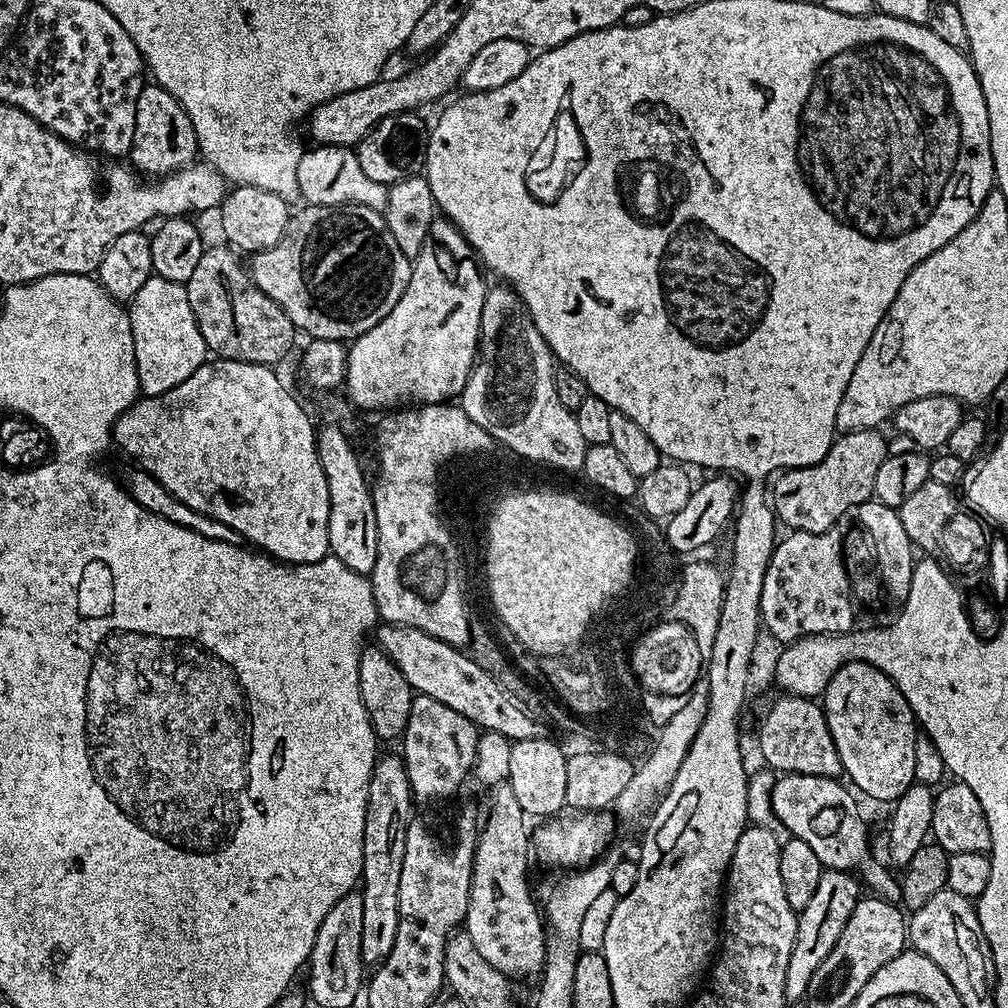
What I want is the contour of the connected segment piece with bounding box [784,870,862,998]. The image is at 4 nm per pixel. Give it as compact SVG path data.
M821 871L818 887L810 897L810 902L806 902L806 906L796 918L796 941L794 950L790 954L784 983L785 997L792 997L794 986L800 991L800 994L807 993L808 983L814 970L818 970L818 966L822 966L826 954L830 954L830 950L834 950L834 942L838 942L838 934L842 934L854 906L862 899L860 890L862 891L862 888L857 877L847 871Z

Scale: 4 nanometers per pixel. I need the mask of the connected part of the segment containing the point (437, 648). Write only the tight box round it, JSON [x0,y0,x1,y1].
[375,623,545,742]

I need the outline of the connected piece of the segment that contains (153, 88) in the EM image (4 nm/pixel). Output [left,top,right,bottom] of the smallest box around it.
[126,82,197,174]

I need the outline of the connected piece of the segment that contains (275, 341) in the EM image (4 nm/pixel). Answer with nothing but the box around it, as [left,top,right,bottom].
[186,247,298,366]

